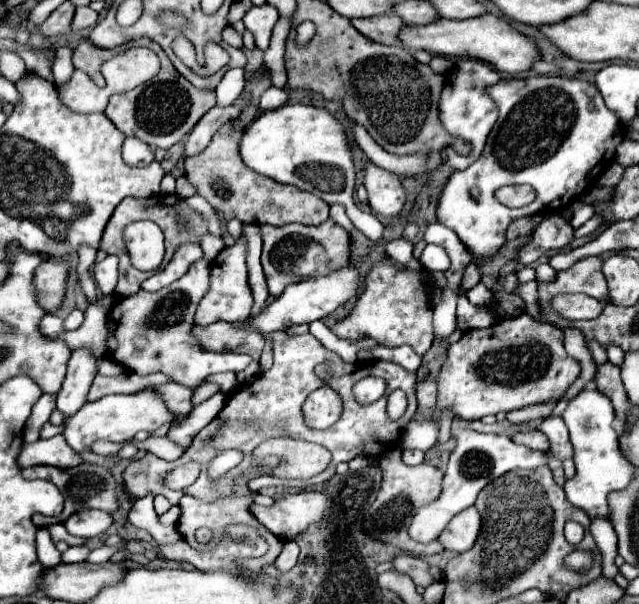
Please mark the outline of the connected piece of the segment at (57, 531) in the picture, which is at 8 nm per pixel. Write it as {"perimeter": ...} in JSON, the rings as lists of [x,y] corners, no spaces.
{"perimeter":[[[61,523],[48,526],[47,529],[49,530],[51,538],[55,543],[62,540],[69,546],[77,546],[81,544],[86,545],[89,540],[88,538],[80,538],[70,535]]]}

